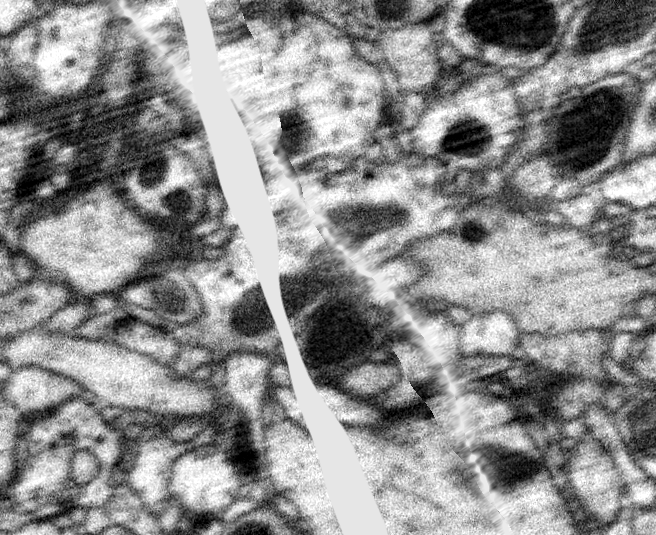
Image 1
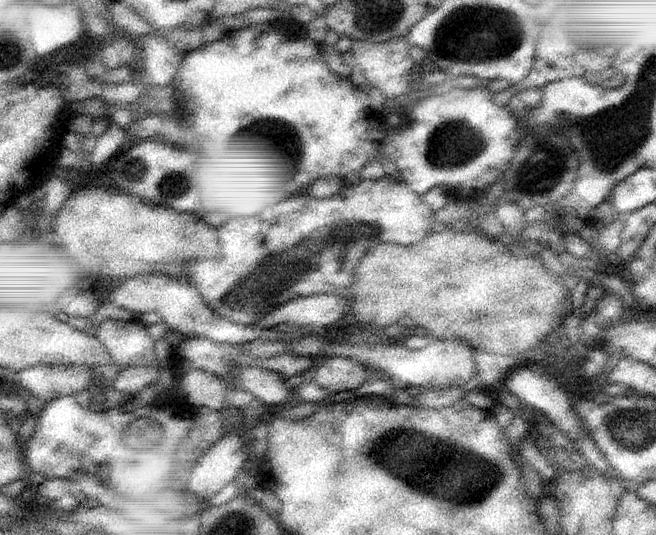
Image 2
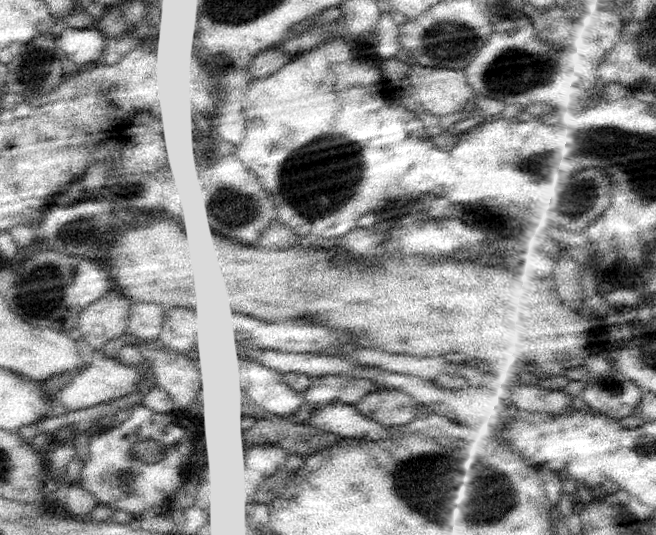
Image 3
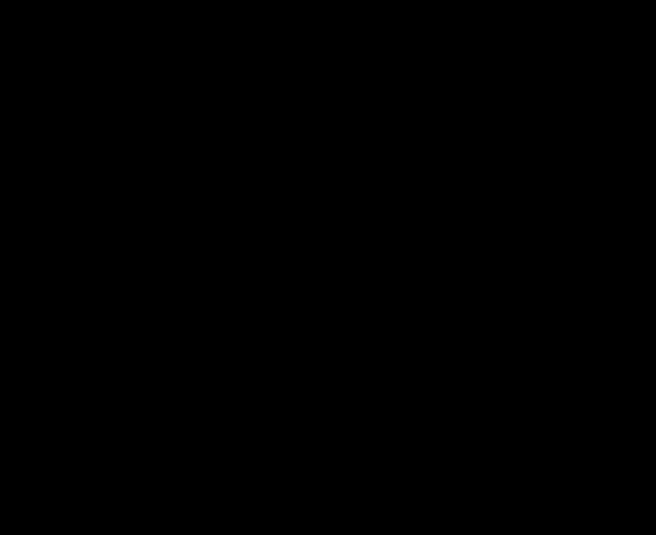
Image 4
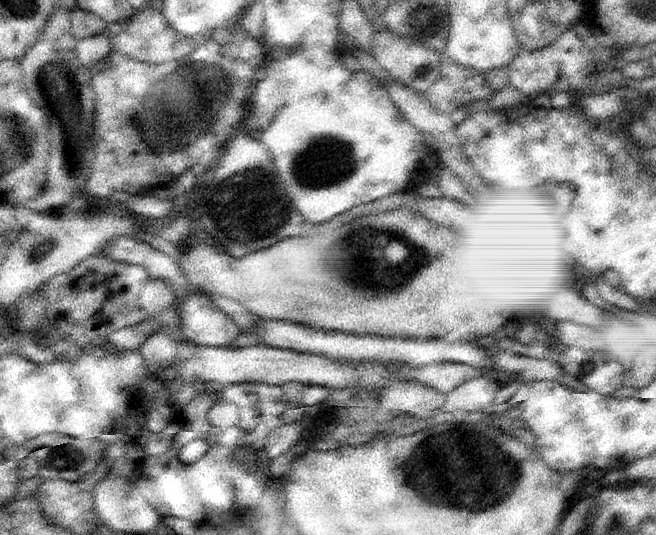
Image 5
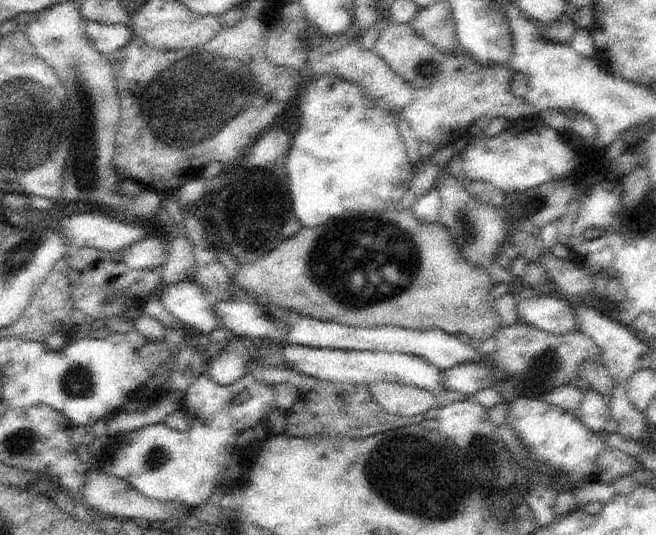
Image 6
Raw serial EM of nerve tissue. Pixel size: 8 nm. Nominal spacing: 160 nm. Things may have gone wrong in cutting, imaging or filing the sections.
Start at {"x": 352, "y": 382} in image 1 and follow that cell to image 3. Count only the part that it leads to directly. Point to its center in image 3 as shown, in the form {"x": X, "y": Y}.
{"x": 391, "y": 407}

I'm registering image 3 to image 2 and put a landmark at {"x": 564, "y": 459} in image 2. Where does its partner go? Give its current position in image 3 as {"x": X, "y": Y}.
{"x": 586, "y": 486}

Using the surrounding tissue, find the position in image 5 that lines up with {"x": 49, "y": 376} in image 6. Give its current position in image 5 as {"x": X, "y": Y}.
{"x": 57, "y": 397}

